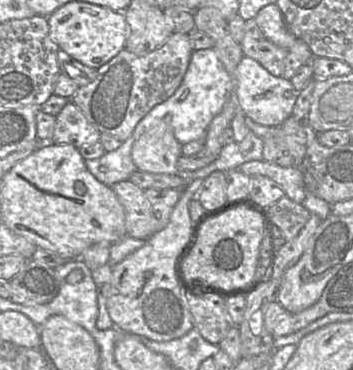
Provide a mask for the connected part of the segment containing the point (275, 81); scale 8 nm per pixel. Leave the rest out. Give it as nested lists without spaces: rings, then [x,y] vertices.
[[[245,56],[236,67],[232,78],[240,111],[256,123],[265,126],[279,126],[288,117],[293,116],[292,111],[299,92],[290,80],[272,75],[256,60]]]

